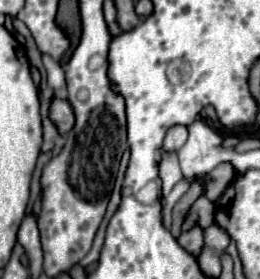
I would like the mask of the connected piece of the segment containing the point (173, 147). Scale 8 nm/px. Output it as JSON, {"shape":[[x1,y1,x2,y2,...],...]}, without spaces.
{"shape":[[180,124,168,128,166,138,164,138,164,150,176,152,178,148,182,148,182,144,186,142,186,132,188,132,186,126,180,126]]}

